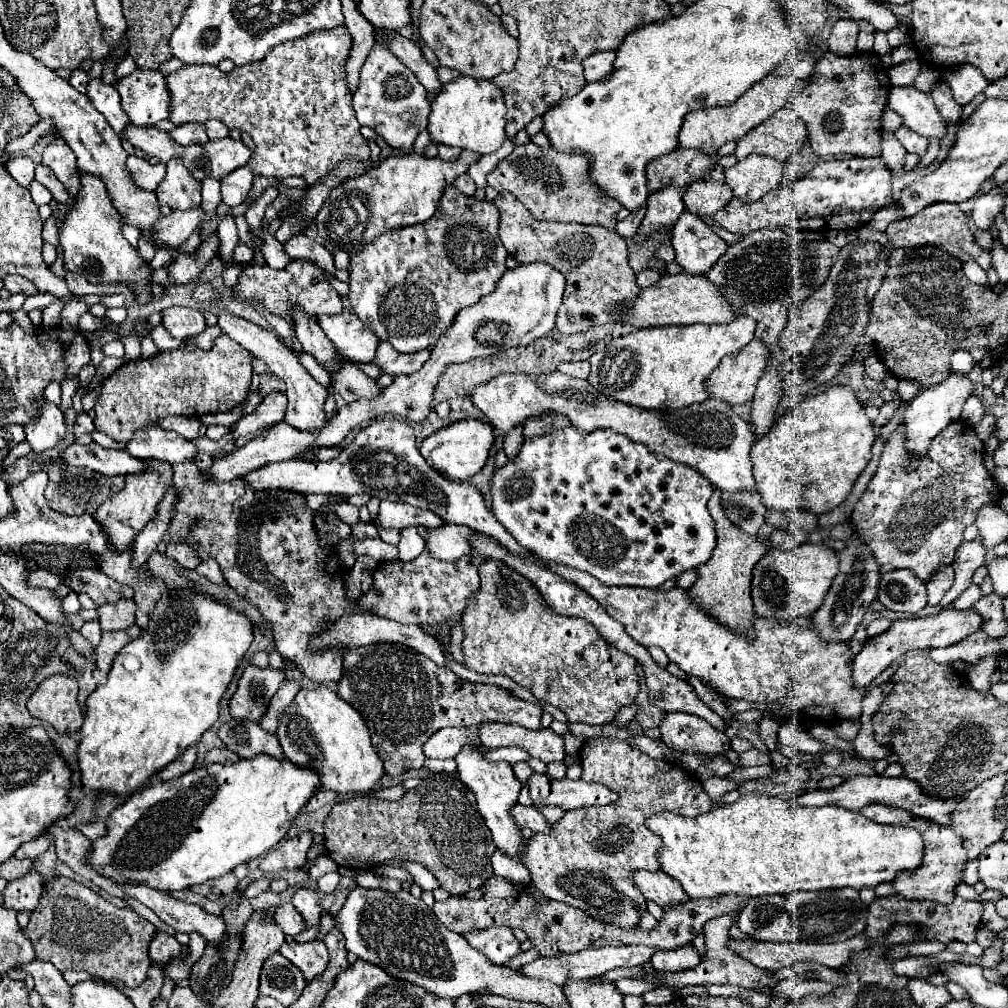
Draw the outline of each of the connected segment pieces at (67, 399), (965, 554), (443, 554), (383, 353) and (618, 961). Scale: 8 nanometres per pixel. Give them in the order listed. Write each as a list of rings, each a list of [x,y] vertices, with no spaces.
[[[66,379],[62,383],[62,405],[60,405],[62,413],[66,413],[66,409],[72,407],[72,397],[76,393],[76,387],[78,387],[78,379]]]
[[[974,539],[970,543],[962,543],[958,547],[958,553],[956,553],[956,561],[952,563],[954,571],[956,571],[956,581],[954,585],[948,589],[948,593],[942,597],[940,601],[940,607],[952,607],[952,603],[956,601],[956,597],[966,591],[972,583],[972,575],[978,567],[984,565],[984,557],[986,557],[986,551],[980,543],[980,539]]]
[[[446,523],[442,527],[426,529],[426,531],[428,531],[428,537],[426,537],[424,547],[438,561],[458,561],[460,557],[476,557],[480,561],[488,559],[474,551],[472,539],[476,531],[470,527]]]
[[[380,341],[376,357],[374,357],[374,365],[382,367],[384,373],[388,375],[410,375],[414,371],[418,371],[428,359],[430,359],[432,349],[424,349],[420,353],[398,353],[388,341]]]
[[[644,945],[638,947],[600,947],[600,949],[584,949],[572,955],[562,955],[562,957],[554,957],[554,959],[536,959],[528,965],[524,965],[522,969],[518,969],[520,973],[528,975],[528,977],[540,977],[540,979],[550,979],[556,985],[564,985],[564,981],[568,977],[572,979],[584,979],[584,977],[600,977],[610,969],[616,967],[634,967],[634,965],[644,965],[646,961],[650,961],[650,957],[656,953],[658,949],[650,949]]]

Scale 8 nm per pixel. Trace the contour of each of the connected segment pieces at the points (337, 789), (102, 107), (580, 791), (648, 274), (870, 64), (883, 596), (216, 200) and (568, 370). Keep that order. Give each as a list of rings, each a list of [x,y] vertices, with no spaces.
[[[320,685],[313,691],[302,688],[288,707],[288,715],[289,717],[285,715],[280,719],[278,727],[280,745],[288,761],[320,775],[318,791],[328,789],[338,795],[348,795],[348,793],[374,793],[378,789],[378,781],[384,777],[382,759],[378,757],[378,753],[370,743],[368,727],[360,717],[360,713],[354,711],[354,707],[350,707],[348,703],[344,703],[336,692],[325,685]]]
[[[92,79],[88,83],[88,97],[92,105],[106,117],[110,127],[120,135],[128,125],[128,117],[120,107],[120,95],[116,87],[104,85],[100,79]]]
[[[534,773],[528,777],[528,793],[532,797],[534,807],[556,805],[564,811],[590,807],[590,805],[610,805],[618,797],[614,791],[604,787],[602,783],[586,783],[582,779],[552,779],[542,773]]]
[[[644,269],[635,275],[636,282],[638,283],[639,287],[648,287],[653,285],[662,277],[661,273],[651,269]]]
[[[830,51],[822,55],[804,91],[792,95],[814,95],[814,121],[806,121],[808,139],[816,155],[880,157],[882,113],[890,93],[890,79],[878,53],[858,53],[838,57]]]
[[[908,569],[884,573],[880,581],[878,601],[890,611],[918,613],[926,607],[926,585]]]
[[[204,179],[202,181],[202,211],[208,215],[214,215],[218,211],[218,205],[222,203],[220,195],[220,181],[216,179]]]
[[[588,361],[562,363],[562,365],[558,365],[558,371],[560,371],[560,373],[564,373],[564,375],[570,375],[570,377],[586,379],[586,377],[588,377],[588,373],[590,373],[590,363],[588,363]]]

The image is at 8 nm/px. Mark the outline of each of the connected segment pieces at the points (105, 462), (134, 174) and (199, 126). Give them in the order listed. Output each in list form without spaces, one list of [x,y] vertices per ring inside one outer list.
[[[98,443],[90,445],[70,445],[64,453],[62,459],[68,465],[76,467],[88,467],[94,473],[114,477],[114,475],[134,475],[142,473],[146,469],[146,459],[132,457],[126,449],[104,449]]]
[[[130,155],[126,159],[126,167],[130,171],[130,177],[134,181],[136,187],[146,189],[146,191],[156,191],[158,183],[164,179],[166,173],[166,165],[164,163],[148,163],[146,159],[140,159],[136,155]]]
[[[186,123],[178,125],[174,131],[170,131],[170,137],[180,143],[180,145],[190,145],[190,143],[206,143],[206,127],[204,123]]]

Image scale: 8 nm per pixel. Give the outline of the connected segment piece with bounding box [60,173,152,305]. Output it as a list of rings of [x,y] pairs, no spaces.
[[[82,173],[80,179],[82,187],[80,193],[76,195],[76,205],[68,213],[64,229],[60,233],[60,245],[64,249],[66,269],[80,273],[94,285],[122,283],[134,293],[138,305],[148,305],[152,301],[152,291],[150,291],[152,269],[148,261],[144,261],[138,255],[138,249],[124,239],[120,231],[118,211],[110,201],[104,181],[98,175],[88,175],[88,173]]]

